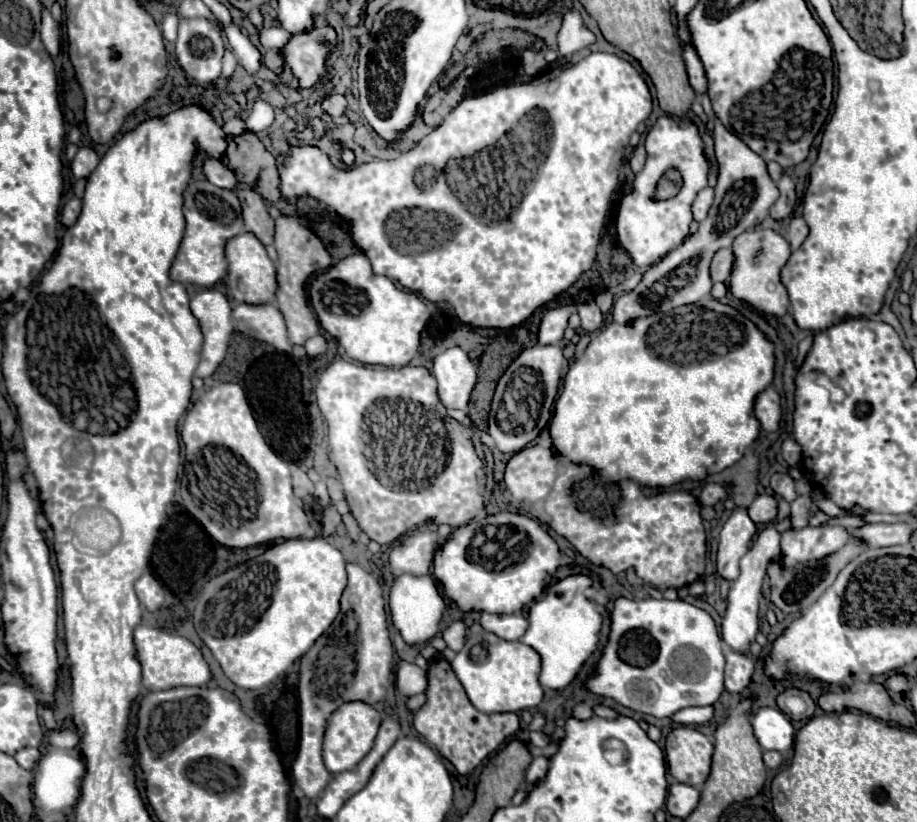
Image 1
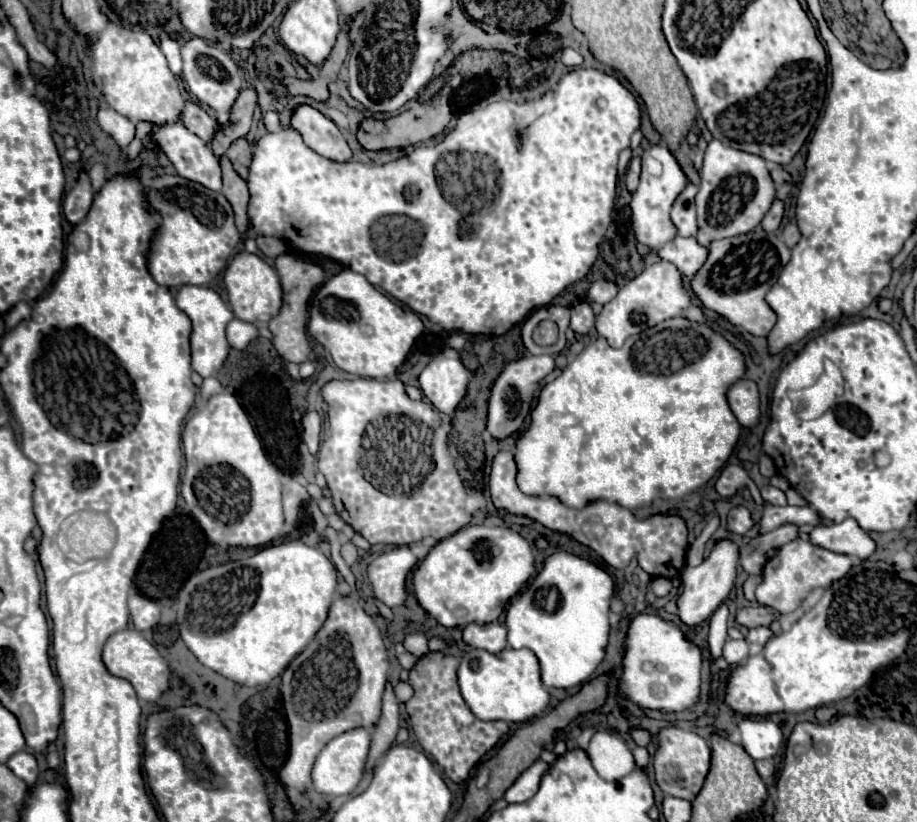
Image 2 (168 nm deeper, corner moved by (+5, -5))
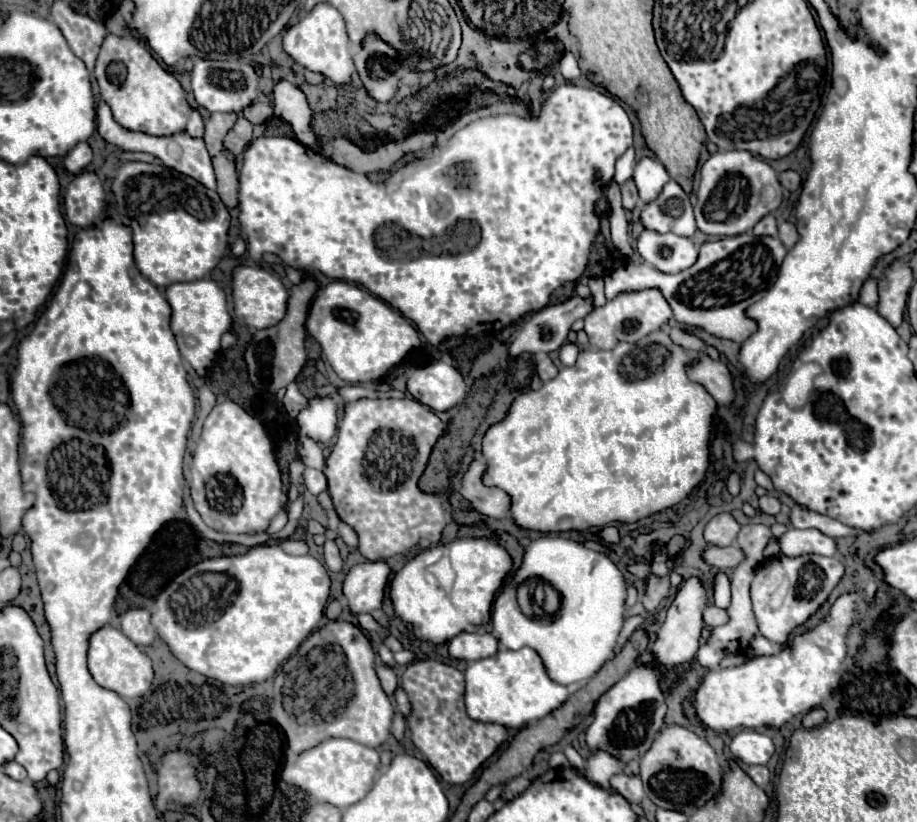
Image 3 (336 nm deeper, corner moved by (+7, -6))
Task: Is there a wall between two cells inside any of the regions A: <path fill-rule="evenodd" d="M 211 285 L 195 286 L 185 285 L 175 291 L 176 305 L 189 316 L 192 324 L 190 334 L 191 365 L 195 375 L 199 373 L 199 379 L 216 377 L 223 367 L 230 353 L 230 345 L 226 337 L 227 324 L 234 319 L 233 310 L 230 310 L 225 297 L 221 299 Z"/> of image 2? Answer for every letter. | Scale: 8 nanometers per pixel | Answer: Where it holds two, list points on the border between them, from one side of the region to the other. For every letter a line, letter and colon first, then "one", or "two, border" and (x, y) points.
A: one

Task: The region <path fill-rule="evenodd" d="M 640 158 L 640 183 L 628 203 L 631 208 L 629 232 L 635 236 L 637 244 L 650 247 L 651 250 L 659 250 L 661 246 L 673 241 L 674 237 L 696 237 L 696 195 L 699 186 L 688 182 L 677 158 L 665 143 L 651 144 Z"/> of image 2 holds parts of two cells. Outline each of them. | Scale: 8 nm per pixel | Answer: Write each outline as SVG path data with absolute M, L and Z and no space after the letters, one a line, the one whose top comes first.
M665 143L651 144L640 158L642 159L640 183L628 203L631 208L629 232L635 236L637 244L650 247L651 250L659 250L661 246L673 241L674 237L678 237L678 230L674 228L670 213L677 197L688 185L687 175Z
M688 182L685 190L677 197L671 209L670 217L680 237L696 237L698 221L696 216L696 195L699 186Z

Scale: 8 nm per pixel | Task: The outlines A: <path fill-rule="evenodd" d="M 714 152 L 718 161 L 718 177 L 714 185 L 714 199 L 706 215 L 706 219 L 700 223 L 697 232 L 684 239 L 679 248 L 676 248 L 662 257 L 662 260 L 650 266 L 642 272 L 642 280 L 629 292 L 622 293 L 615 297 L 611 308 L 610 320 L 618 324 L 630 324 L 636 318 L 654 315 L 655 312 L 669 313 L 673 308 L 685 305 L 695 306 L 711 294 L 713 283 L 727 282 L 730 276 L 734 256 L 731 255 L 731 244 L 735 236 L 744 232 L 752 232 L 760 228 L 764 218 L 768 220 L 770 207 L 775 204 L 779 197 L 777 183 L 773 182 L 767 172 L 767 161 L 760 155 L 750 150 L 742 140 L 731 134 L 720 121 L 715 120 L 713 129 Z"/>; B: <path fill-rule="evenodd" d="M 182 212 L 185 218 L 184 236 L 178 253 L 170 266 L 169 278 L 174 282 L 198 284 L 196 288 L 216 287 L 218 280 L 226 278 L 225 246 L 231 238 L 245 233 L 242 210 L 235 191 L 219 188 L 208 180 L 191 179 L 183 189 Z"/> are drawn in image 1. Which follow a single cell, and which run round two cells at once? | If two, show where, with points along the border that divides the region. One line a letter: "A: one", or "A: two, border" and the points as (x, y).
A: two, border (730, 248), (720, 247), (713, 254), (708, 269), (709, 278), (713, 282)
B: one

